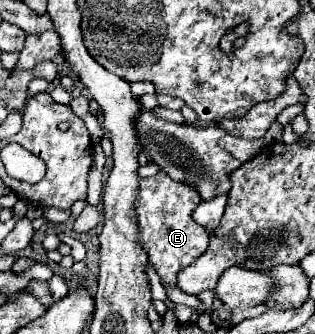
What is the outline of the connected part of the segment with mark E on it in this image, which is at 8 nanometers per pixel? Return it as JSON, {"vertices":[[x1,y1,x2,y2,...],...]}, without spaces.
{"vertices":[[163,171,159,177,139,181,137,217,141,227,141,243,149,255,149,263,155,267,159,279,167,285,175,283,177,273,199,259,209,247,209,233,201,225,191,221,193,209,201,203,199,193,187,185,171,181]]}

